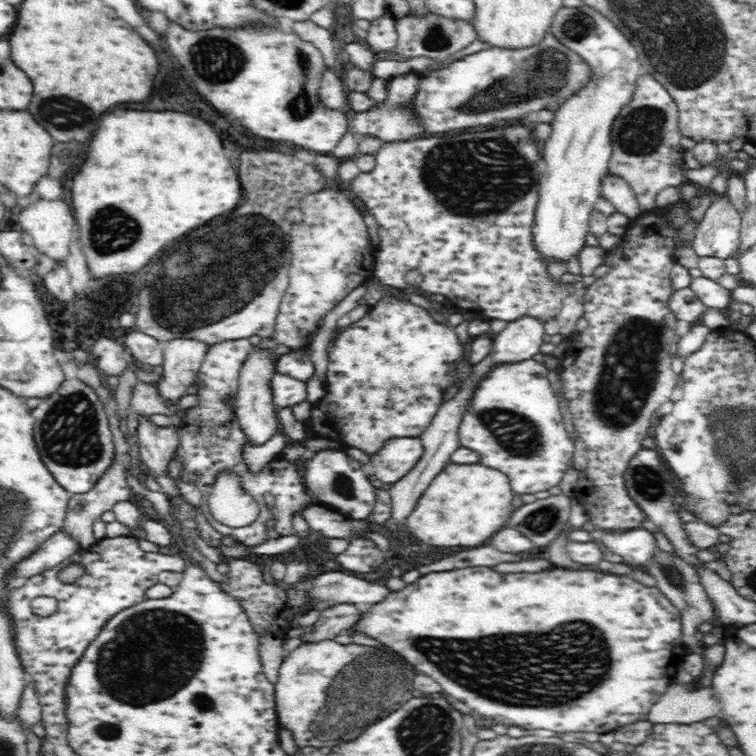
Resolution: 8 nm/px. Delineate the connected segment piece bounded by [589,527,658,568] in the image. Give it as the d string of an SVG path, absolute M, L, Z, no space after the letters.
M643 527L630 531L593 531L589 532L594 541L604 544L610 552L622 556L624 562L644 568L658 550L652 532Z

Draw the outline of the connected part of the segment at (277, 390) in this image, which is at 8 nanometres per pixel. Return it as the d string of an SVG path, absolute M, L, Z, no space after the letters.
M276 371L272 375L270 388L276 411L306 400L306 382L280 373L280 371Z

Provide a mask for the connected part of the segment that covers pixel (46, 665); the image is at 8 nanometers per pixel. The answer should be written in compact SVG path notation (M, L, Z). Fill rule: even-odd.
M126 535L113 538L105 536L98 544L90 546L90 550L85 549L85 553L72 554L68 563L84 567L84 574L73 583L64 583L58 577L58 572L66 568L65 563L28 577L3 594L12 644L16 647L21 670L26 674L26 682L34 683L35 690L38 690L41 722L46 726L50 742L56 742L56 738L65 740L69 720L65 715L64 686L68 684L70 672L84 654L86 646L98 636L100 629L112 616L146 599L146 590L158 584L160 572L182 573L187 565L186 560L178 554L142 551L138 538L126 538ZM38 596L56 598L57 611L47 617L36 615L30 604Z

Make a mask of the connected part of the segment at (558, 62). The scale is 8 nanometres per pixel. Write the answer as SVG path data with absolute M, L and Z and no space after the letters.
M548 32L540 44L528 48L490 47L457 59L446 68L419 73L416 94L406 107L410 113L415 113L413 115L422 122L423 130L428 133L452 134L452 130L472 130L472 126L490 126L498 120L515 122L529 112L538 112L543 108L555 113L560 104L564 104L577 89L584 88L590 76L589 70L589 64L579 54L564 46Z

